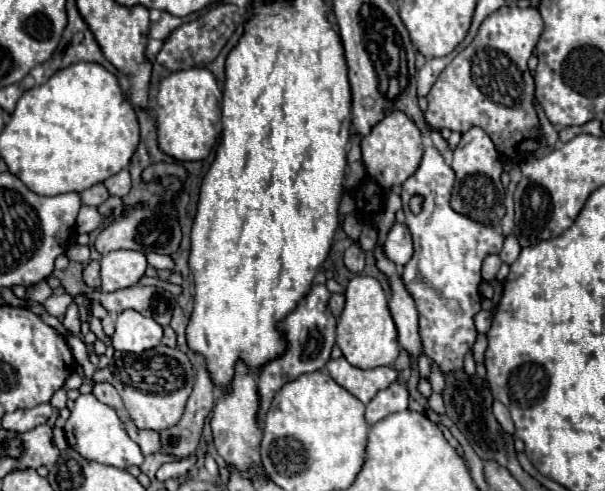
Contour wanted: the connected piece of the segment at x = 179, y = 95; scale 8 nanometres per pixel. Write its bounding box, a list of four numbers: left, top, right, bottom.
[155,67,221,161]

